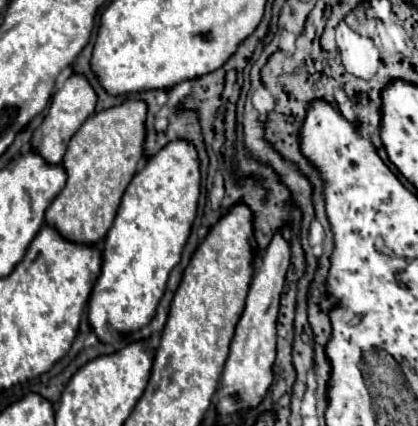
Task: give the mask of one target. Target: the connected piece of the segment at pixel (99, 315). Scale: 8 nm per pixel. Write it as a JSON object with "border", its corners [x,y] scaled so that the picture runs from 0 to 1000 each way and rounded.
{"border":[[[409,331],[376,364],[366,364],[337,406],[318,415],[294,453],[280,509],[251,556],[242,594],[242,641],[222,669],[208,725],[208,758],[251,810],[289,796],[299,782],[342,772],[371,739],[380,702],[390,697],[404,636],[428,617],[443,566],[457,547],[457,528],[471,495],[471,467],[481,444],[481,406],[471,354],[447,331]]]}

